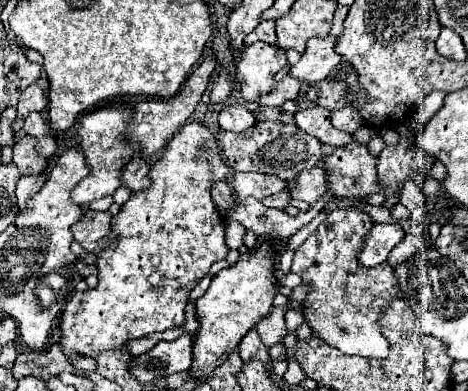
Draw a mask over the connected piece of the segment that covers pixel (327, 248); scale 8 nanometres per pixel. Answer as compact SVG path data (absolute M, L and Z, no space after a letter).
M349 208L331 212L327 220L295 250L291 272L297 272L303 278L303 286L309 288L303 302L303 314L317 338L343 354L383 360L389 358L391 348L383 338L379 314L401 294L401 290L389 262L375 268L367 268L357 262L357 252L371 226L371 216L361 210Z

